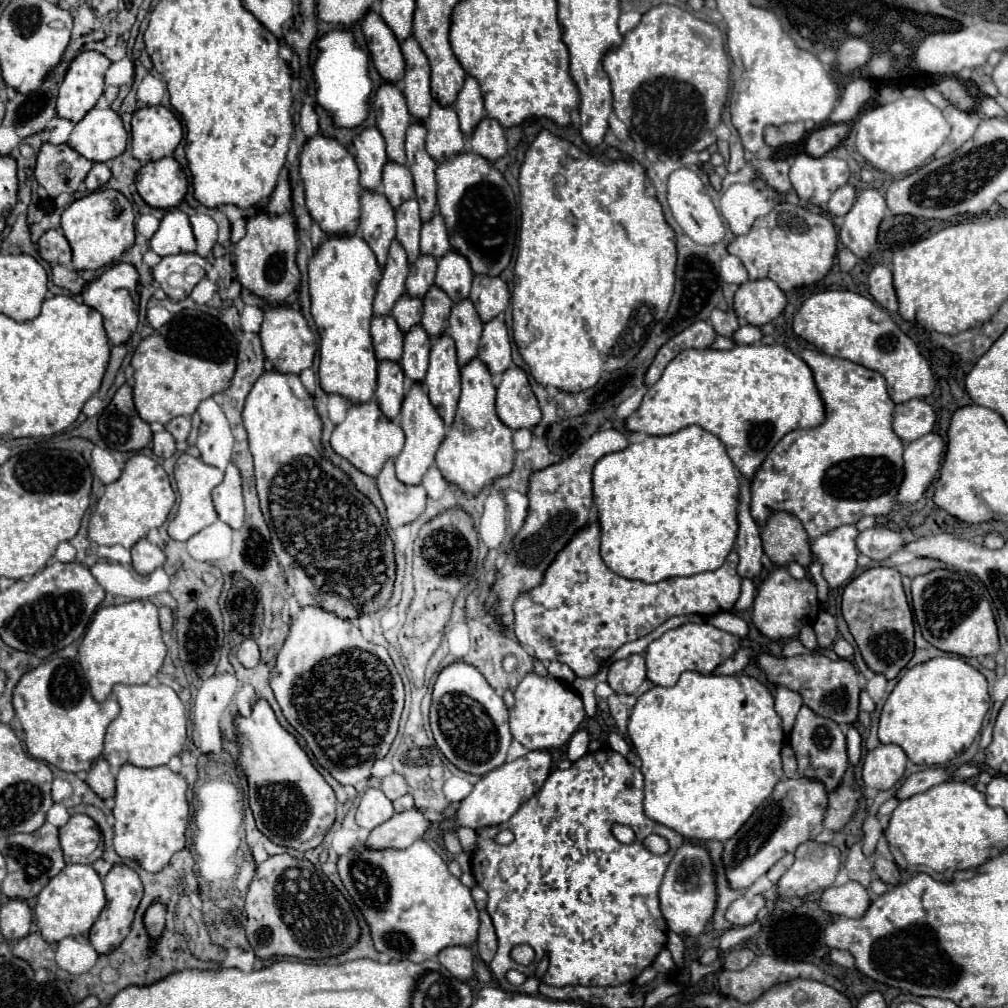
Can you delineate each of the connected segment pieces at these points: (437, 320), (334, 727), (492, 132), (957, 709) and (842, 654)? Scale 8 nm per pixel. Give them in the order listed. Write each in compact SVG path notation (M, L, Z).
M431 286L427 296L423 298L423 320L421 326L427 332L429 338L439 338L439 334L447 332L447 322L449 322L449 310L451 310L451 298L437 288Z
M303 606L269 680L285 718L305 738L317 762L343 786L365 782L373 760L383 758L395 740L403 710L403 682L387 648L367 642L357 626L337 614Z
M485 118L471 136L471 146L475 154L487 158L489 162L495 162L507 154L507 140L505 132L499 126L499 122Z
M957 656L931 658L909 668L889 694L879 718L879 742L901 746L919 766L945 764L971 746L987 710L987 680L979 670Z
M839 638L835 644L833 644L833 650L835 650L835 654L839 656L839 658L851 658L853 656L853 646L847 642L847 640L843 640L843 638Z

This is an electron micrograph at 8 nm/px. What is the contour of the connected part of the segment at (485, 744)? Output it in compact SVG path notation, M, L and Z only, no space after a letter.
M455 662L439 674L429 716L437 748L459 770L483 776L505 762L511 744L509 712L503 698L499 698L475 666Z

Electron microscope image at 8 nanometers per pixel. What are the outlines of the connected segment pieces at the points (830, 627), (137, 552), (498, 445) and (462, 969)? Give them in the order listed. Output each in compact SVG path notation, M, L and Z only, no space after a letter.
M821 612L819 618L815 620L815 634L817 634L817 644L819 648L829 648L835 638L837 638L837 622L831 614Z
M141 538L139 542L135 542L135 546L131 548L131 558L133 558L131 566L139 574L151 574L155 568L161 568L165 564L163 550L151 544L147 538Z
M479 358L461 368L461 395L457 418L447 432L441 448L437 450L437 468L449 484L471 496L477 496L487 482L511 474L513 470L513 432L499 420L495 410L495 397L496 388L491 384L491 374Z
M447 946L439 952L437 960L459 980L473 976L473 954L467 946Z

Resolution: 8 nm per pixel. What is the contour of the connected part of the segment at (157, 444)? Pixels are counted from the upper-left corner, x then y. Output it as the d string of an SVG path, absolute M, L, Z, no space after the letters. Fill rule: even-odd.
M155 432L153 434L153 452L155 456L163 456L169 458L175 452L175 438L169 432Z

